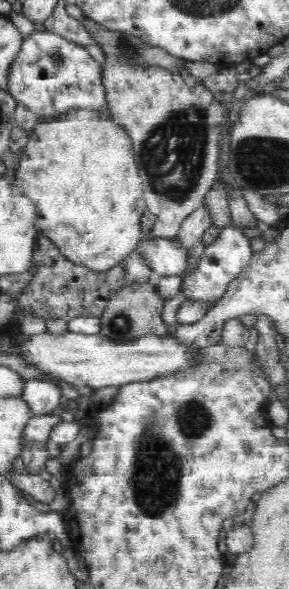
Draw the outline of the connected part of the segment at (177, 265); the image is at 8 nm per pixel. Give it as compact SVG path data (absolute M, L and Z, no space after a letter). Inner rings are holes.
M148 236L138 243L136 251L145 257L153 271L151 283L156 283L160 277L184 275L187 271L189 251L183 249L176 237L166 239Z

